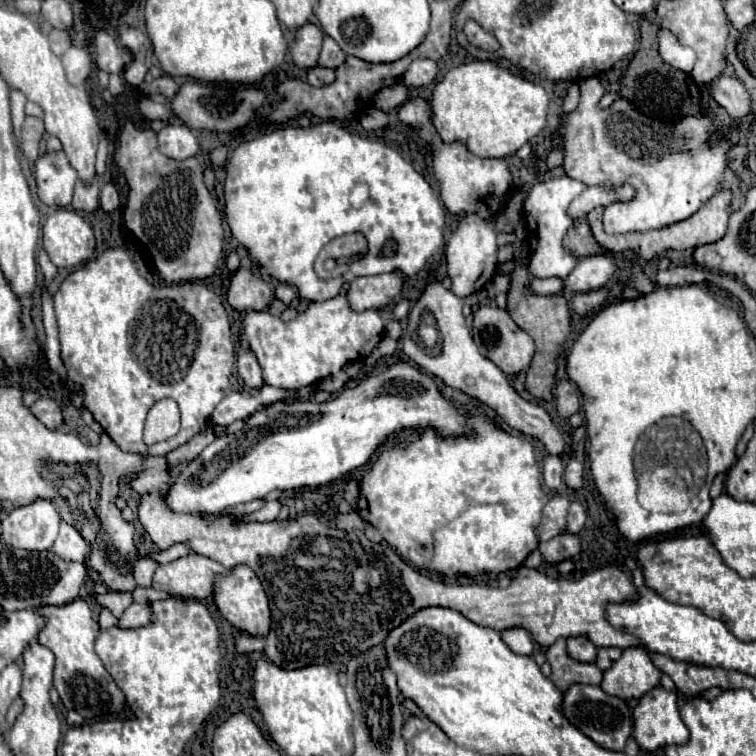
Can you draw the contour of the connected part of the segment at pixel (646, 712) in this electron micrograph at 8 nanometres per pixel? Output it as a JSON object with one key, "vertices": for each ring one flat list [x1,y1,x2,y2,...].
{"vertices":[[662,685,654,687,652,691,648,691,638,707,634,709,634,739,638,741,642,751,656,751,664,745,686,745,690,739,690,733,684,725,684,721,680,719,678,713,678,705,676,705,676,693,674,691,666,691]]}

